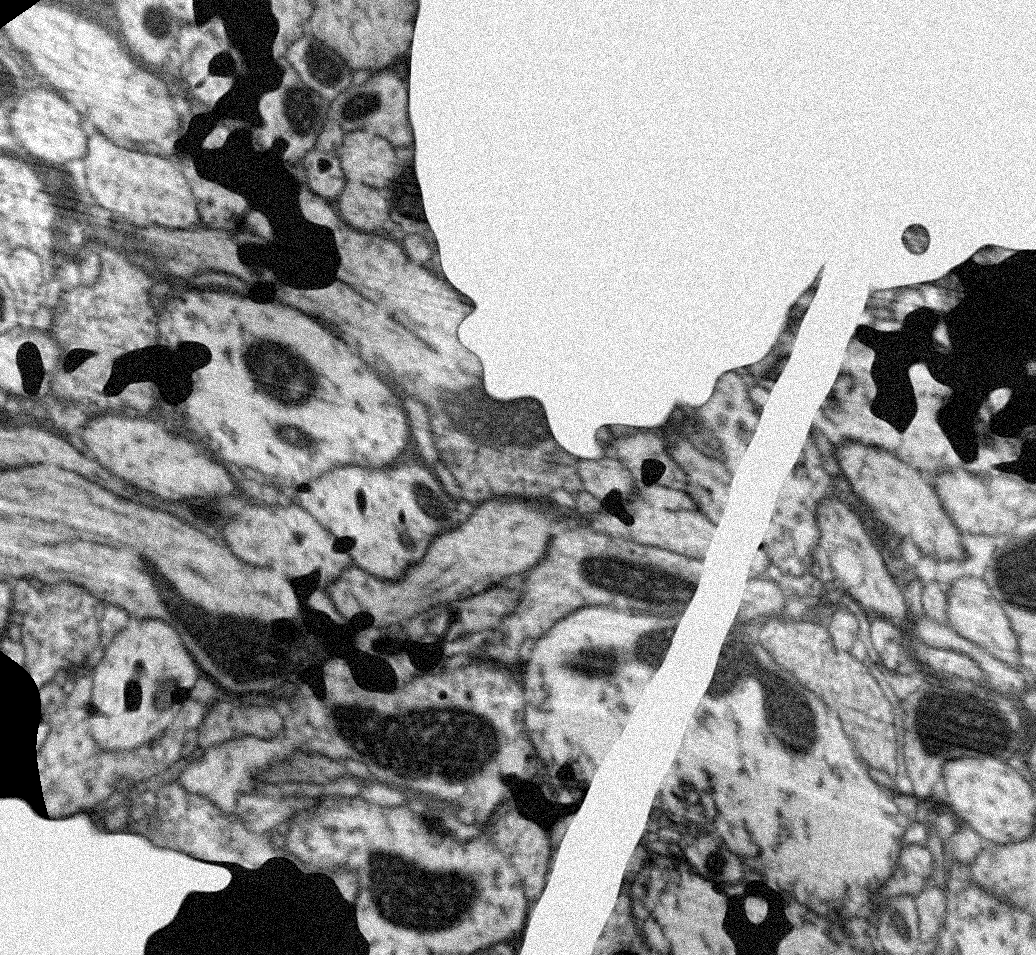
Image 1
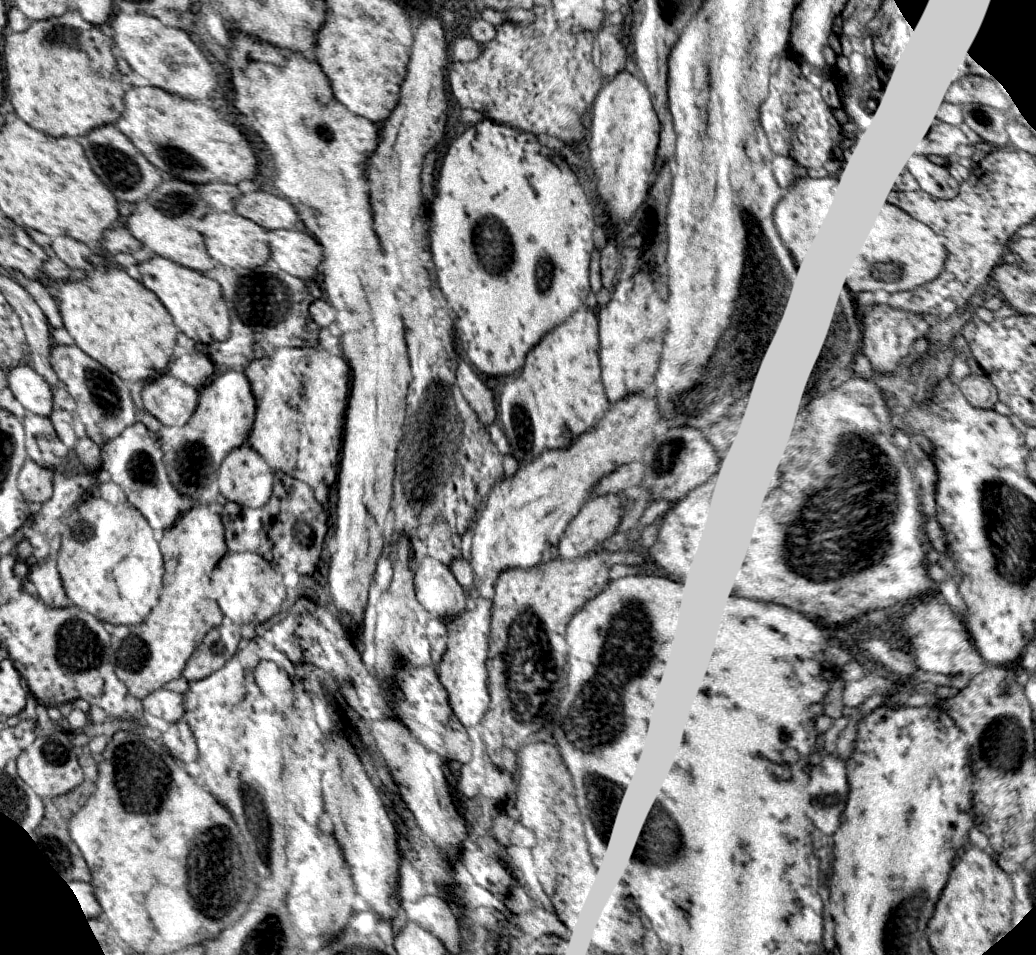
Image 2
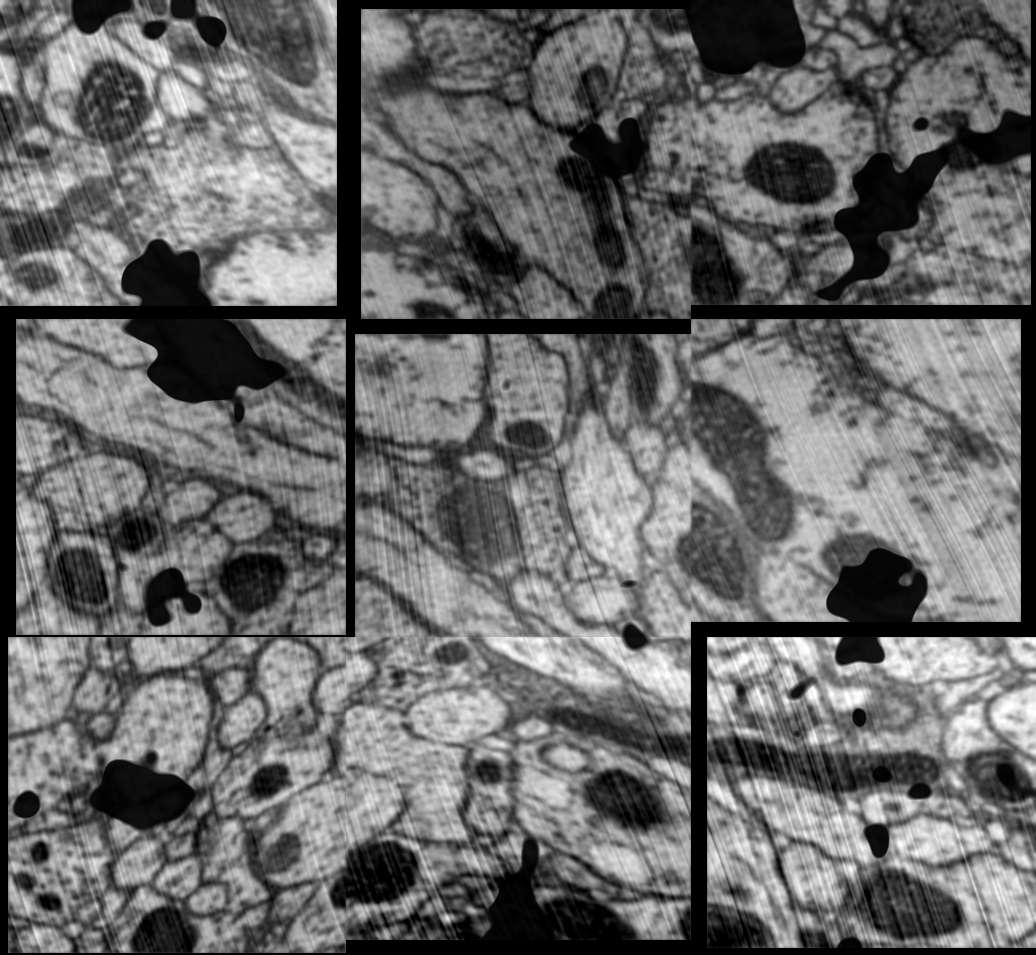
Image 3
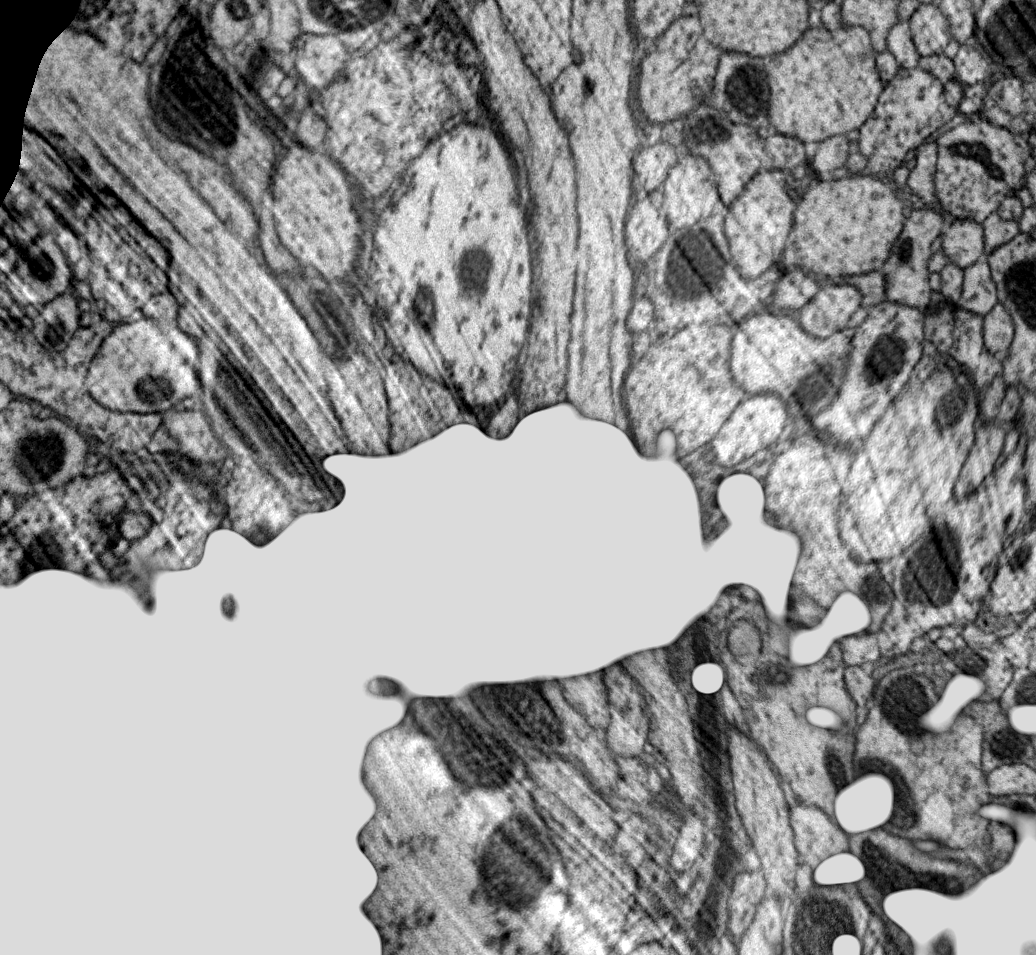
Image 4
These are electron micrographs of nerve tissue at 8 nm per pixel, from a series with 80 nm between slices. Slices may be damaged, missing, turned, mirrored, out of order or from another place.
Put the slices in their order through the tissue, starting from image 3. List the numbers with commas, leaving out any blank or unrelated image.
3, 4, 2, 1

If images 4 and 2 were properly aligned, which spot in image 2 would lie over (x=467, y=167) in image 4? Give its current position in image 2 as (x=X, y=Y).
(x=481, y=155)

